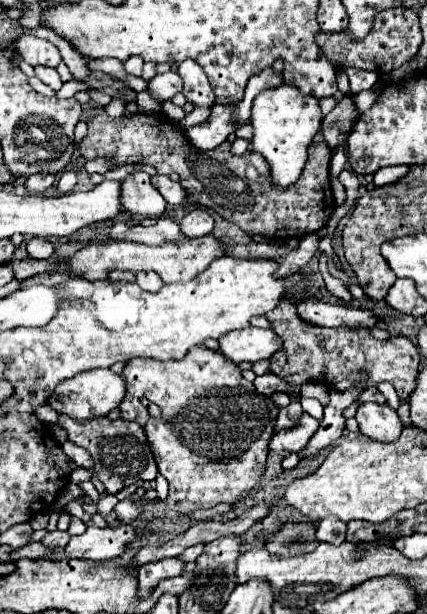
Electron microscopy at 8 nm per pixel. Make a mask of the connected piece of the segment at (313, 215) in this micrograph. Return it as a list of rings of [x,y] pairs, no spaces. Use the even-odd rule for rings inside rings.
[[[99,110],[91,120],[89,120],[89,132],[83,138],[83,142],[79,144],[81,156],[85,160],[93,160],[93,158],[109,158],[111,170],[123,166],[123,164],[151,164],[159,174],[171,174],[177,172],[180,176],[181,186],[187,190],[189,204],[199,204],[203,208],[215,210],[217,214],[221,214],[223,218],[227,218],[229,222],[237,224],[243,232],[251,234],[259,234],[263,238],[277,238],[277,236],[287,236],[287,238],[303,238],[305,234],[317,232],[321,230],[327,220],[331,218],[333,212],[333,192],[331,192],[329,164],[332,156],[332,150],[325,142],[313,142],[309,146],[309,158],[305,164],[305,170],[301,174],[301,178],[289,186],[289,188],[273,188],[273,184],[269,182],[269,166],[265,162],[265,158],[261,158],[261,154],[249,150],[243,156],[233,156],[231,154],[231,144],[225,140],[221,146],[217,146],[215,150],[207,150],[201,152],[195,146],[191,146],[189,142],[181,140],[185,138],[185,132],[175,126],[165,112],[153,112],[153,114],[129,114],[129,116],[119,116],[119,118],[111,118],[107,116],[105,110]]]

